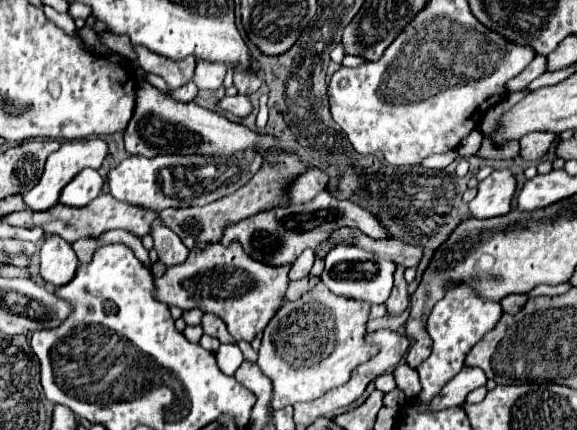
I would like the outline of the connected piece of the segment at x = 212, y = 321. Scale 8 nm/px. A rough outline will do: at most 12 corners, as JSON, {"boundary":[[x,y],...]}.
{"boundary":[[204,315],[204,333],[220,343],[236,343],[224,321],[216,315]]}

